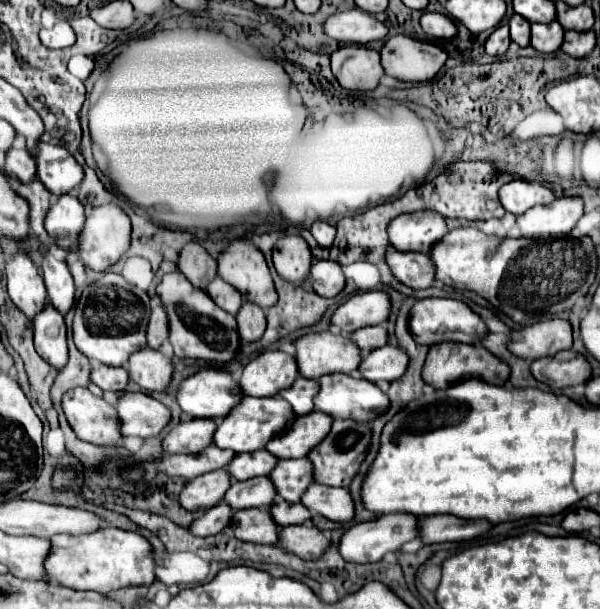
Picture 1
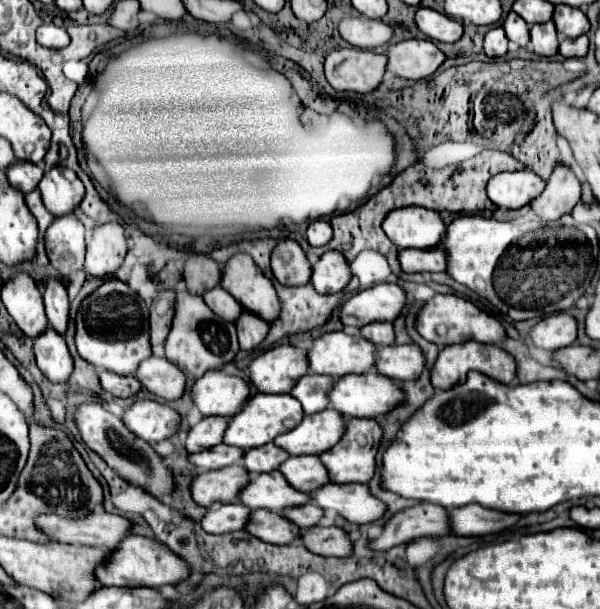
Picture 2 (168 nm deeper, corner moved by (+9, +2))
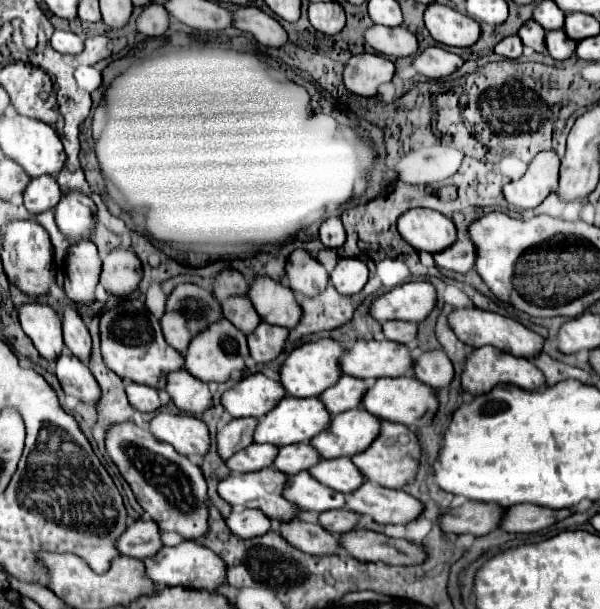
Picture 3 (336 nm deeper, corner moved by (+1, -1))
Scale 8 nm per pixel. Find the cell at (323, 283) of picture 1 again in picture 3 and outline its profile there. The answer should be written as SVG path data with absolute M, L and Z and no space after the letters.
M341 258L331 272L331 282L337 292L353 296L367 284L369 268L361 258Z

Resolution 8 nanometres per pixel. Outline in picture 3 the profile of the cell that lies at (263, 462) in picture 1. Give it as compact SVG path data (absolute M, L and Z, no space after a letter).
M291 444L279 450L275 458L275 468L285 472L287 476L295 476L301 470L313 468L321 456L317 456L317 450L311 444Z

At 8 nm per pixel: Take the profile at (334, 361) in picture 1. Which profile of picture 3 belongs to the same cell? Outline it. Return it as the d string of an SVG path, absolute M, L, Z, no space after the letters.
M357 340L357 344L353 344L341 358L341 370L349 376L357 376L357 378L365 378L365 380L377 380L377 378L397 378L397 376L405 376L407 372L413 370L413 352L405 346L405 344L397 344L397 342L389 342L389 340Z

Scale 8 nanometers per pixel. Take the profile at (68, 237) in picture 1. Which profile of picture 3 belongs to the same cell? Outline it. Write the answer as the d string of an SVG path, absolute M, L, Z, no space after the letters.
M91 240L73 244L67 254L67 282L65 294L77 304L91 304L95 300L95 286L99 284L101 258Z

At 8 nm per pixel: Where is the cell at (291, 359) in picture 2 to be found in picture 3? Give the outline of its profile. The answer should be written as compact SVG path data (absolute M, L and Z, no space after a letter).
M321 338L317 342L307 342L307 344L295 348L289 354L289 358L285 360L285 364L281 368L281 384L285 386L287 394L297 396L297 398L319 396L321 392L325 392L325 388L331 388L343 376L341 368L337 368L343 354L345 354L345 348L331 338Z

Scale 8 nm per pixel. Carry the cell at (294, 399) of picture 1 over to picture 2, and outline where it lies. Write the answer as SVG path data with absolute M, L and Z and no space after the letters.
M307 373L295 383L295 387L289 391L289 395L295 397L303 405L305 415L311 415L329 405L327 391L331 389L331 385L333 385L331 377Z

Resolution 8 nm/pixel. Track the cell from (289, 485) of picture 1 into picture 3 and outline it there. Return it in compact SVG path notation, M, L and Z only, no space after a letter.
M349 458L321 460L309 472L321 484L325 484L325 486L341 492L341 494L355 492L361 484L365 484L365 476L361 476L361 472L357 472L357 466Z

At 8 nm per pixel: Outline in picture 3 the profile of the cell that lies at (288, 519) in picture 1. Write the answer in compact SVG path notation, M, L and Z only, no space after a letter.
M341 508L341 510L327 510L327 512L319 514L319 522L333 536L341 536L345 532L351 532L359 524L359 514L349 512L345 508Z

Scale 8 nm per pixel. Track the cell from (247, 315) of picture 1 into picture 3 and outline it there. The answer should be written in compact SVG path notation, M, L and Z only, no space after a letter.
M261 322L257 326L257 330L247 336L251 358L259 364L275 360L283 352L283 344L285 344L287 336L289 336L289 330Z

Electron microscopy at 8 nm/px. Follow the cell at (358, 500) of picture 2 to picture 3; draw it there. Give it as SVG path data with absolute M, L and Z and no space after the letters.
M367 482L347 496L347 508L357 514L367 514L379 524L407 524L421 516L425 506L403 490L391 490Z

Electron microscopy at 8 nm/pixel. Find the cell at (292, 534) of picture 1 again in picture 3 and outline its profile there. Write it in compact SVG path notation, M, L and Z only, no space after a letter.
M351 530L341 536L341 546L363 562L385 562L393 566L417 566L427 560L427 552L423 544L413 544L413 554L407 552L411 546L407 546L403 540L389 538L385 534L373 532L373 530Z

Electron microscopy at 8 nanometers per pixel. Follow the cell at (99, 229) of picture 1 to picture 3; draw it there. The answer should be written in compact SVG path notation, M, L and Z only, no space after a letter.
M113 250L103 260L103 272L101 272L101 286L113 294L113 296L129 296L139 286L143 272L141 260L131 250Z

